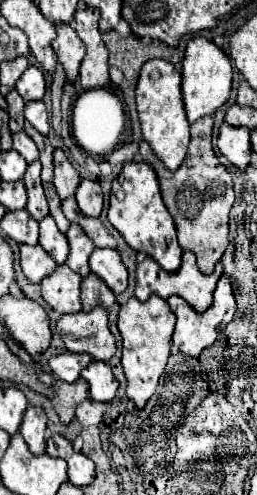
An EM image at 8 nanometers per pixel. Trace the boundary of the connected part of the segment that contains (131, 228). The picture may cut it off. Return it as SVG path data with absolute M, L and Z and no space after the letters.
M144 162L124 164L122 172L118 174L112 186L108 220L124 236L130 248L152 256L166 272L174 272L180 268L182 248L178 246L178 240L176 240L176 228L172 222L172 216L168 214L162 202L160 186L158 186L154 170L146 166Z

